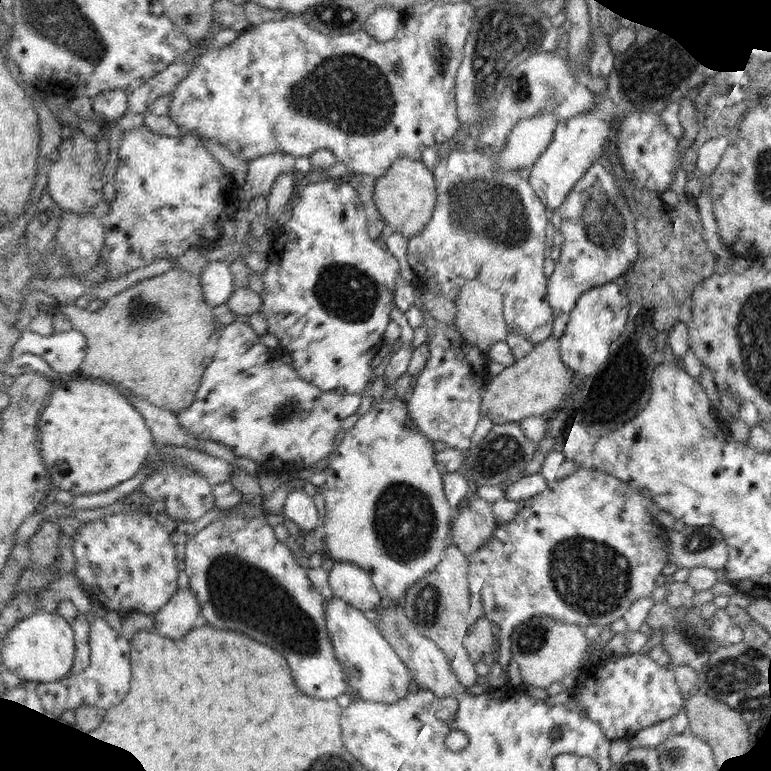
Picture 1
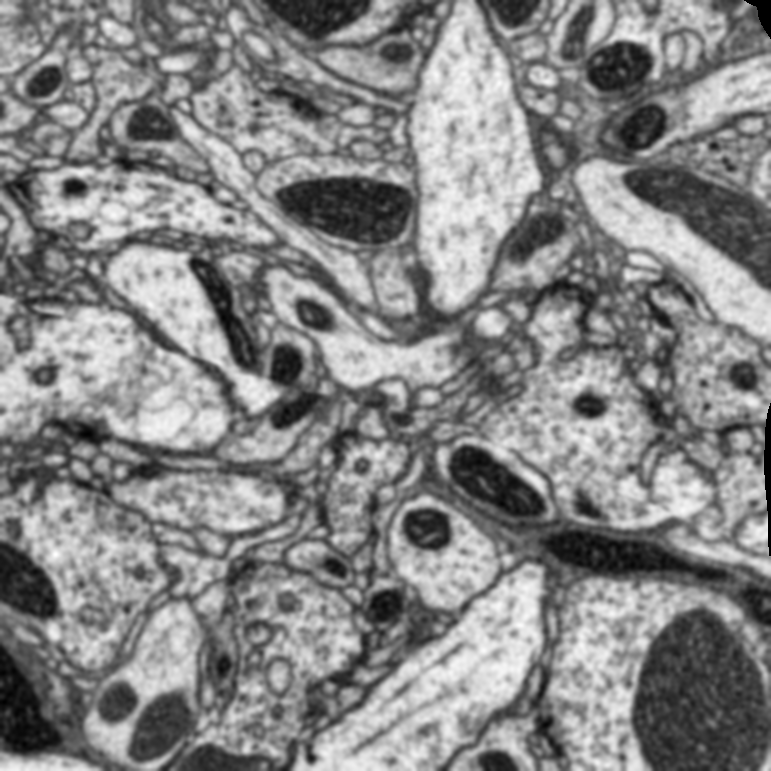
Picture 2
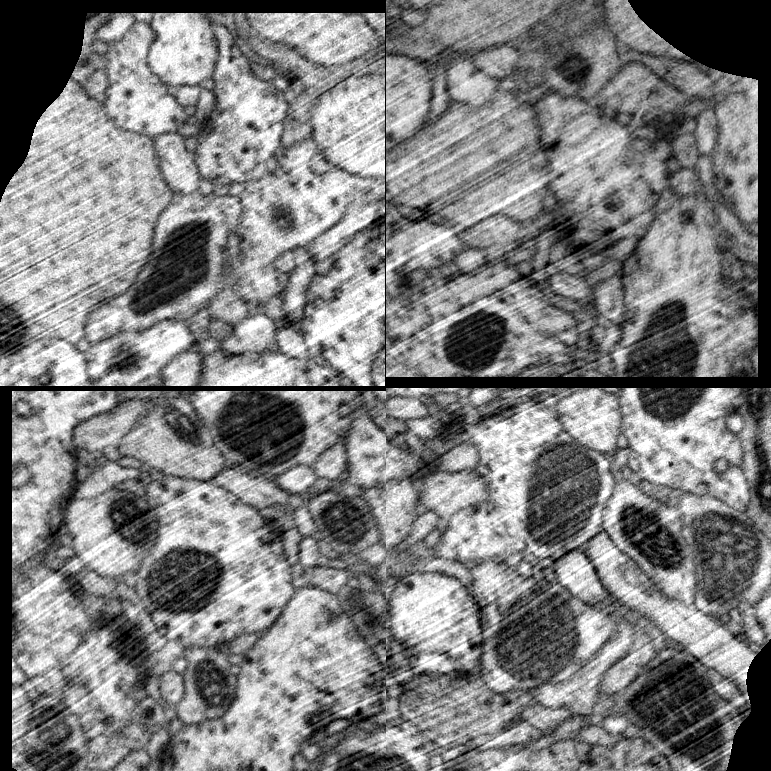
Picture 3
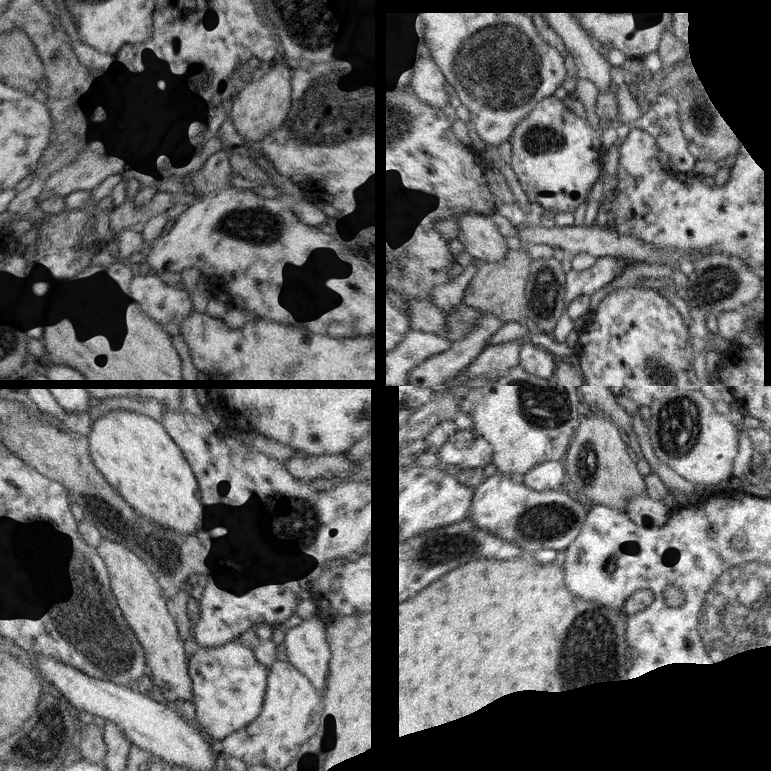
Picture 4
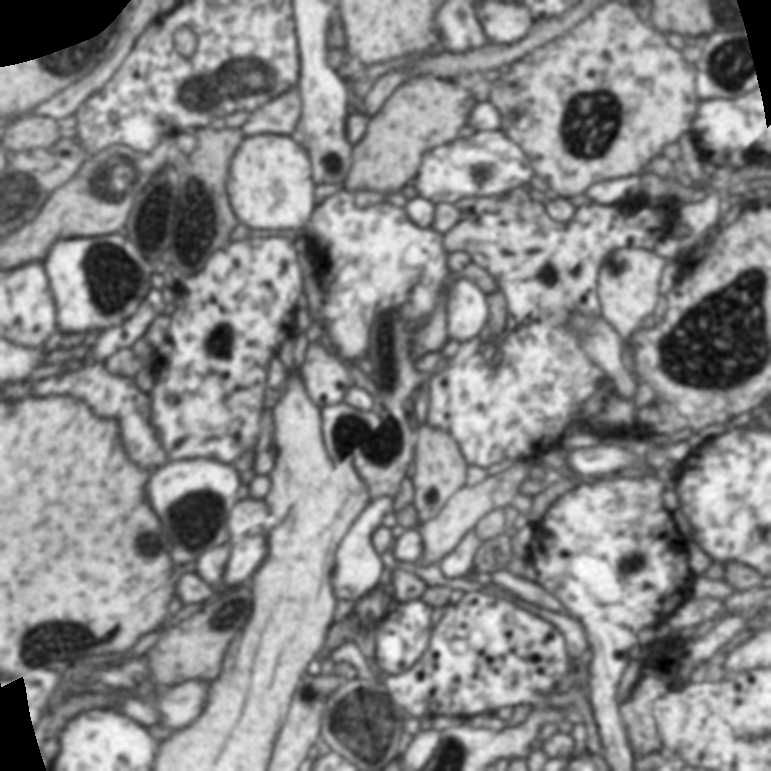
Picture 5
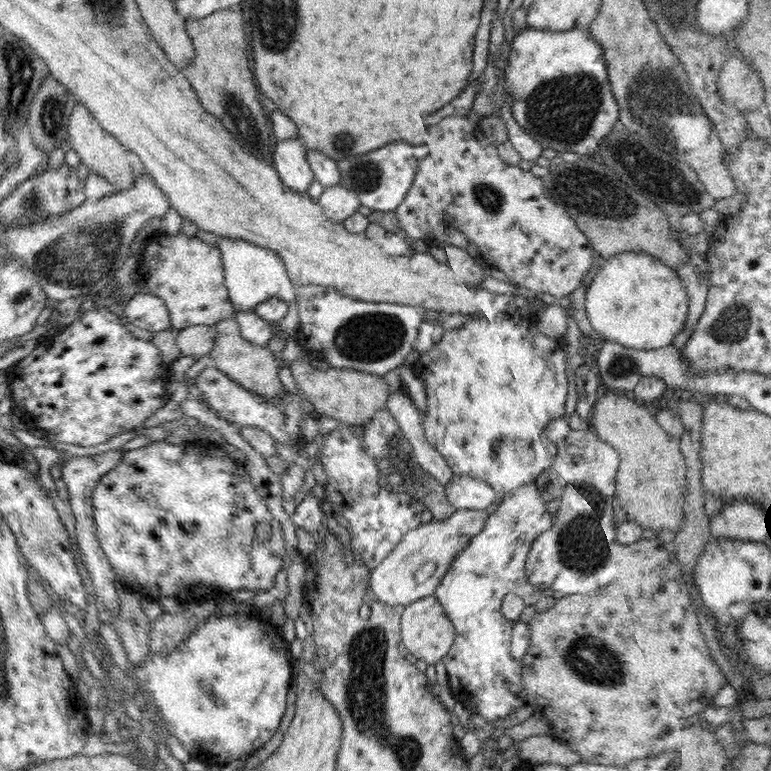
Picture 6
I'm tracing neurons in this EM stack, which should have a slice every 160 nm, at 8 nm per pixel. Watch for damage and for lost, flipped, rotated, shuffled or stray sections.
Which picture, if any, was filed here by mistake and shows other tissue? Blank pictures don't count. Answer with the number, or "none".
2

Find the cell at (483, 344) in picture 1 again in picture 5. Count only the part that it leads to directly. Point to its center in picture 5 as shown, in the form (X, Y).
(439, 536)

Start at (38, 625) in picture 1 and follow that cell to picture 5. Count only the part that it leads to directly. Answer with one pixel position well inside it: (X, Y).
(92, 279)

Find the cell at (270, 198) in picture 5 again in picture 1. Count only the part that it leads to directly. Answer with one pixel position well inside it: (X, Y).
(92, 443)

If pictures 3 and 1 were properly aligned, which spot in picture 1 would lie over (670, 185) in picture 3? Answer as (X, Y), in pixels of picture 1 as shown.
(166, 133)

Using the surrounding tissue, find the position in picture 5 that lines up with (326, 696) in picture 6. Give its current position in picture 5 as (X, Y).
(735, 399)

